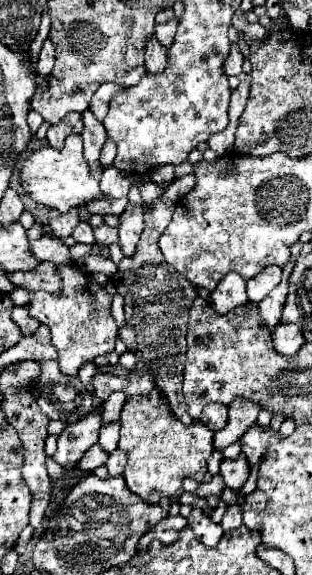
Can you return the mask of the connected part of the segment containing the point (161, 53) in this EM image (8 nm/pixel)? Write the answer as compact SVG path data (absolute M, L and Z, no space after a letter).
M153 36L145 48L145 68L149 74L161 74L167 66L167 50Z

